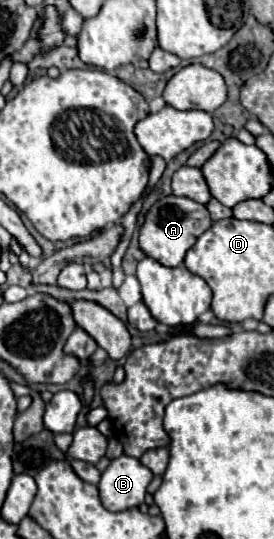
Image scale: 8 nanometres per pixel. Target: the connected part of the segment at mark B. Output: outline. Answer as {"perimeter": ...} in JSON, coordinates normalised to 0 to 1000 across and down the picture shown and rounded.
{"perimeter":[[[445,842],[438,850],[416,850],[372,876],[358,894],[365,928],[401,950],[511,939],[526,931],[547,891],[555,876],[504,850]]]}

